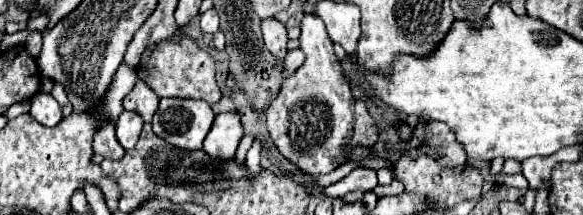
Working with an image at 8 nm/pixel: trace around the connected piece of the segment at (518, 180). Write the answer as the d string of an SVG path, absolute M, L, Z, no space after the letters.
M499 173L499 175L495 175L495 181L503 181L505 185L509 185L509 187L517 187L517 189L527 189L527 187L529 187L527 179L525 179L521 173L511 175L511 177L505 177L503 173Z

